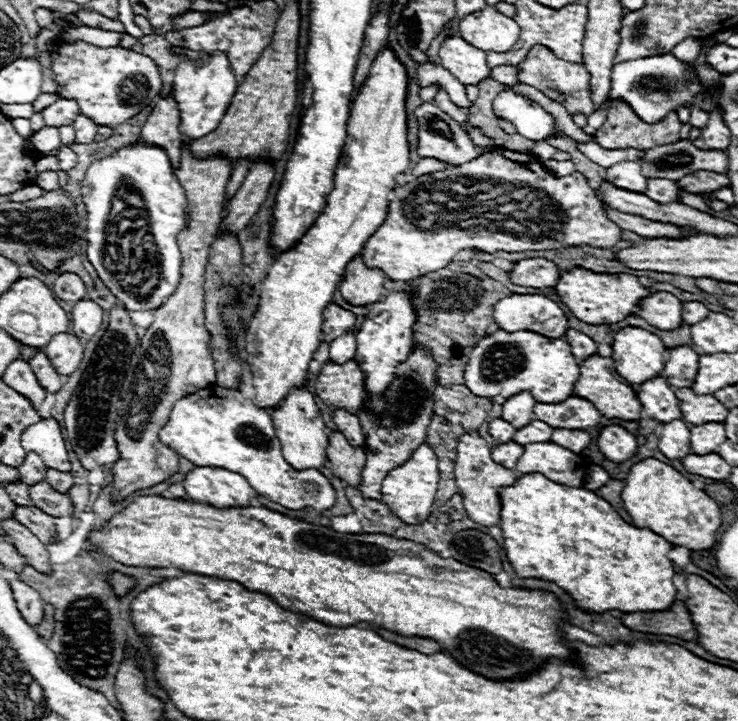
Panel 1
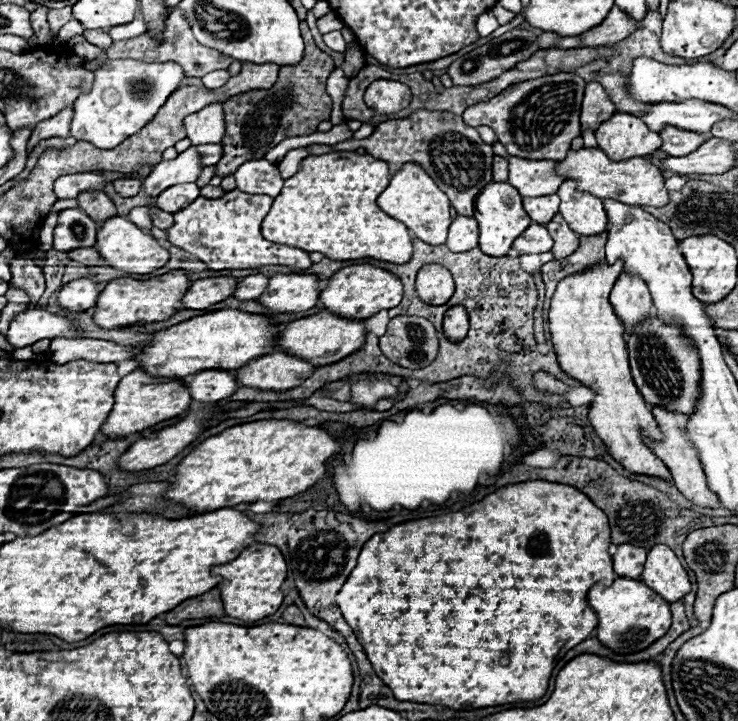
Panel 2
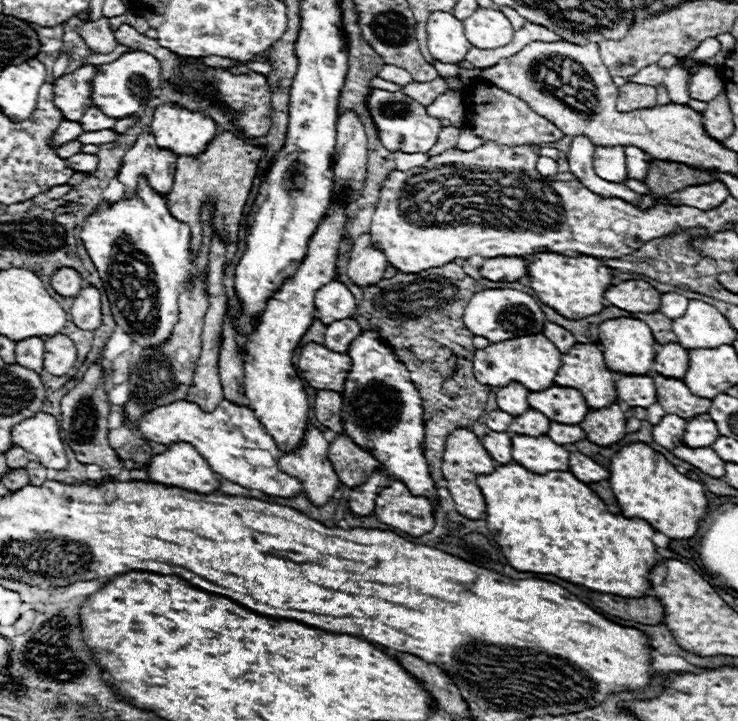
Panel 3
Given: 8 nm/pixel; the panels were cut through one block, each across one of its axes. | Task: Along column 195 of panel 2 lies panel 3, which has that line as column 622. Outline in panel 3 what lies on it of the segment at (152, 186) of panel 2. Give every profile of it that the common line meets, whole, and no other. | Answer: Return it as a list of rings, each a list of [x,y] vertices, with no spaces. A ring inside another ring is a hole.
[[[596,146],[594,172],[608,182],[624,182],[628,178],[626,154],[622,146]]]

